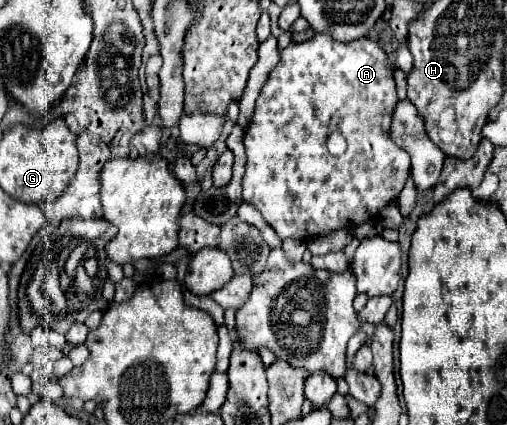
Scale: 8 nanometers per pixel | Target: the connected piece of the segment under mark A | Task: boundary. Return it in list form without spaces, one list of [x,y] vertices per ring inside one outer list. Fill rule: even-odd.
[[[313,34],[311,40],[307,42],[293,42],[291,46],[287,46],[281,52],[281,60],[277,62],[277,66],[271,70],[267,84],[263,86],[259,98],[257,98],[257,106],[255,106],[255,114],[251,118],[251,124],[247,128],[247,134],[243,138],[245,144],[245,152],[247,152],[247,168],[245,168],[245,176],[243,176],[243,202],[257,208],[261,212],[261,216],[265,218],[265,222],[277,232],[277,236],[281,240],[285,238],[299,238],[299,240],[309,240],[315,236],[325,236],[333,230],[341,230],[341,228],[353,228],[365,220],[377,218],[381,208],[387,206],[389,202],[397,200],[399,192],[405,186],[407,174],[409,174],[409,156],[407,152],[403,152],[401,148],[397,148],[391,140],[389,140],[389,126],[391,126],[391,112],[397,104],[397,92],[395,92],[395,80],[393,80],[393,64],[387,60],[385,52],[379,48],[377,42],[369,40],[369,38],[359,38],[355,42],[349,44],[339,44],[335,40],[331,40],[331,36],[327,34]],[[339,132],[343,134],[345,142],[347,142],[347,150],[339,156],[333,156],[327,150],[327,138],[329,134]]]

